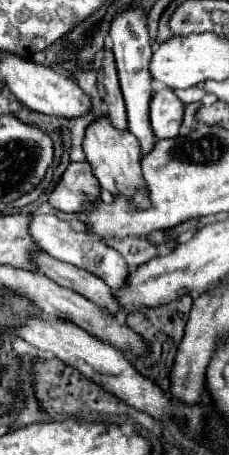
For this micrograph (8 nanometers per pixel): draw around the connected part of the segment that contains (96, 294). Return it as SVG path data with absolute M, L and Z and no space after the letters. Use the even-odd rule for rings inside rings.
M37 251L37 255L33 255L33 263L37 263L37 271L39 273L47 275L55 283L73 289L75 293L87 297L89 301L93 301L99 307L111 309L117 315L121 313L121 309L117 307L117 303L113 299L111 289L101 279L91 275L89 271L81 271L79 267L73 267L69 263L53 259L45 251Z

